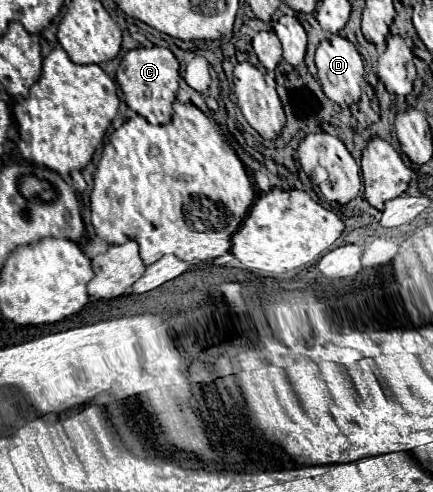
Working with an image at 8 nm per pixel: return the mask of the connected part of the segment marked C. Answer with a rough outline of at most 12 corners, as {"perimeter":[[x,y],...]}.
{"perimeter":[[165,47],[125,53],[117,83],[153,125],[173,115],[179,63]]}

